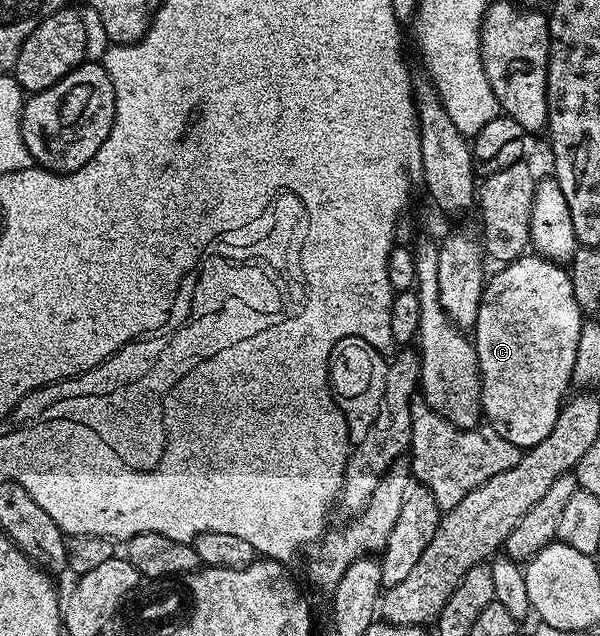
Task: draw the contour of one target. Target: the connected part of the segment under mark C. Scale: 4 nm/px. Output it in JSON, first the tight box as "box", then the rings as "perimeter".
{"box":[471,255,583,451],"perimeter":[[[522,255],[498,269],[482,288],[479,315],[471,330],[481,372],[481,412],[507,443],[528,451],[551,435],[551,427],[555,427],[557,414],[570,392],[583,315],[574,301],[568,272],[560,264],[536,255]]]}

